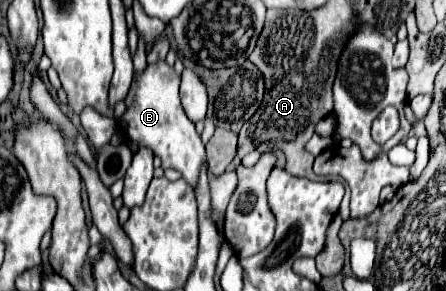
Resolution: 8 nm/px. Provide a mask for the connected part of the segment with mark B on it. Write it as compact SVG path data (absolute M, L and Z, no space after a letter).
M157 62L145 68L141 76L135 76L129 96L125 98L125 114L119 120L121 132L137 142L139 146L147 146L155 156L161 158L161 168L173 168L181 172L183 180L195 188L199 180L201 168L207 164L205 146L195 130L195 124L185 116L179 102L179 78L171 66L165 62Z

